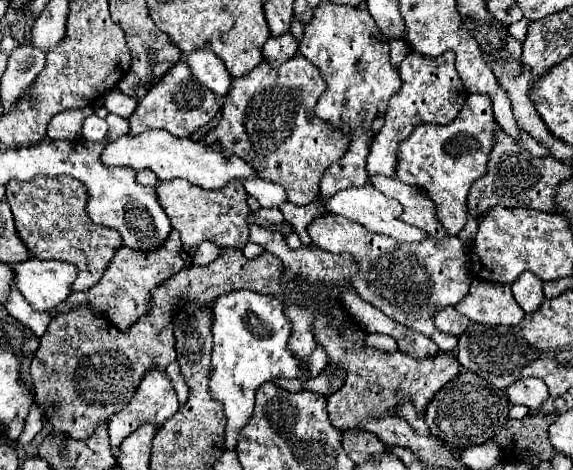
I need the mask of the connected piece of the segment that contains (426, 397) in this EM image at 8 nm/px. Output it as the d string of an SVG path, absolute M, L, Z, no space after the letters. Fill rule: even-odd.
M324 315L316 319L316 339L326 349L332 363L338 363L346 369L346 383L342 389L328 397L328 417L334 427L340 431L360 429L362 421L380 419L380 417L394 417L394 411L400 403L410 401L418 415L424 415L428 401L460 373L458 361L450 355L436 355L432 359L414 359L404 353L386 355L376 349L362 349L362 331L352 331L352 327L344 327L344 331L332 331L324 321Z

